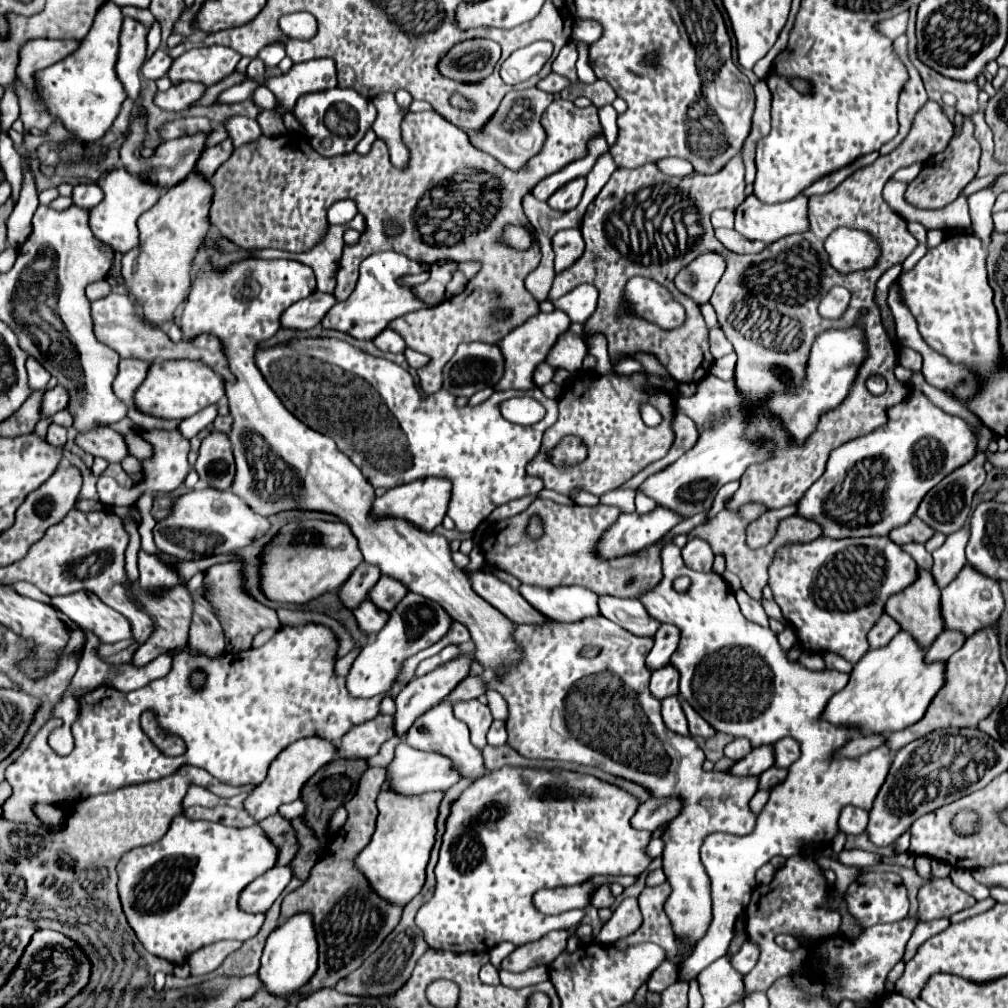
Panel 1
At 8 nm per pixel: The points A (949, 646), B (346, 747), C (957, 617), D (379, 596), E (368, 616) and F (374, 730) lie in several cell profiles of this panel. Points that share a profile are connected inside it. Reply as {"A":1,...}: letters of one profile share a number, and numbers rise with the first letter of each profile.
{"A":1,"B":2,"C":3,"D":4,"E":5,"F":2}

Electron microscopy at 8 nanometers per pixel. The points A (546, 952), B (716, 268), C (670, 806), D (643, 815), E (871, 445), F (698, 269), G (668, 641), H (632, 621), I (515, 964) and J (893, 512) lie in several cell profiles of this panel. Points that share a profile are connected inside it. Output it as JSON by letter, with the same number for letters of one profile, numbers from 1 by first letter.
{"A":1,"B":2,"C":3,"D":3,"E":4,"F":2,"G":5,"H":6,"I":1,"J":4}

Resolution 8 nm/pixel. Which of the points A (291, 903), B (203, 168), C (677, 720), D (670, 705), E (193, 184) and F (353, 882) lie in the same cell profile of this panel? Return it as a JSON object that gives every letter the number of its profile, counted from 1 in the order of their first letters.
{"A":1,"B":2,"C":3,"D":3,"E":4,"F":1}

